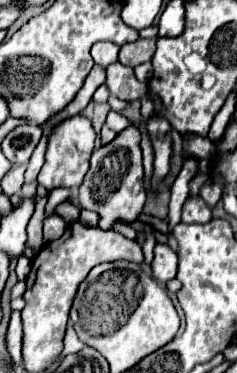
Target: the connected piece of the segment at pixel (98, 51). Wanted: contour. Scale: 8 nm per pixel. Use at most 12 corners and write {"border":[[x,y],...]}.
{"border":[[109,41],[91,47],[91,57],[103,67],[115,63],[119,47]]}

